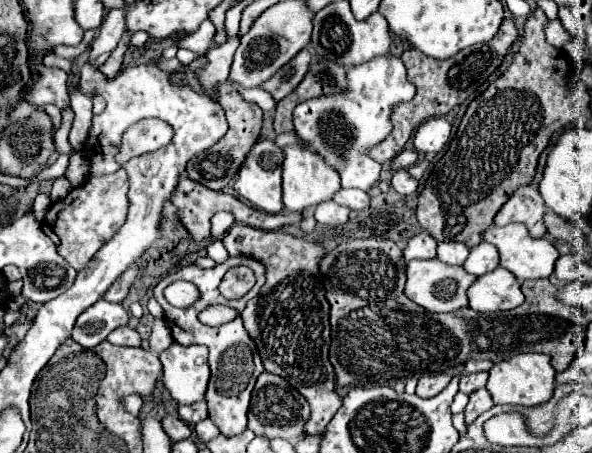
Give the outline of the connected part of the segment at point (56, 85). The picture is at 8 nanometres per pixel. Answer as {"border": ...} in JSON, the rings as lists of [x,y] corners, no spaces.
{"border":[[[38,66],[36,72],[40,78],[36,78],[30,92],[22,96],[22,102],[30,102],[40,108],[46,104],[56,104],[60,110],[70,108],[70,94],[66,86],[68,75],[61,69],[46,66]]]}

